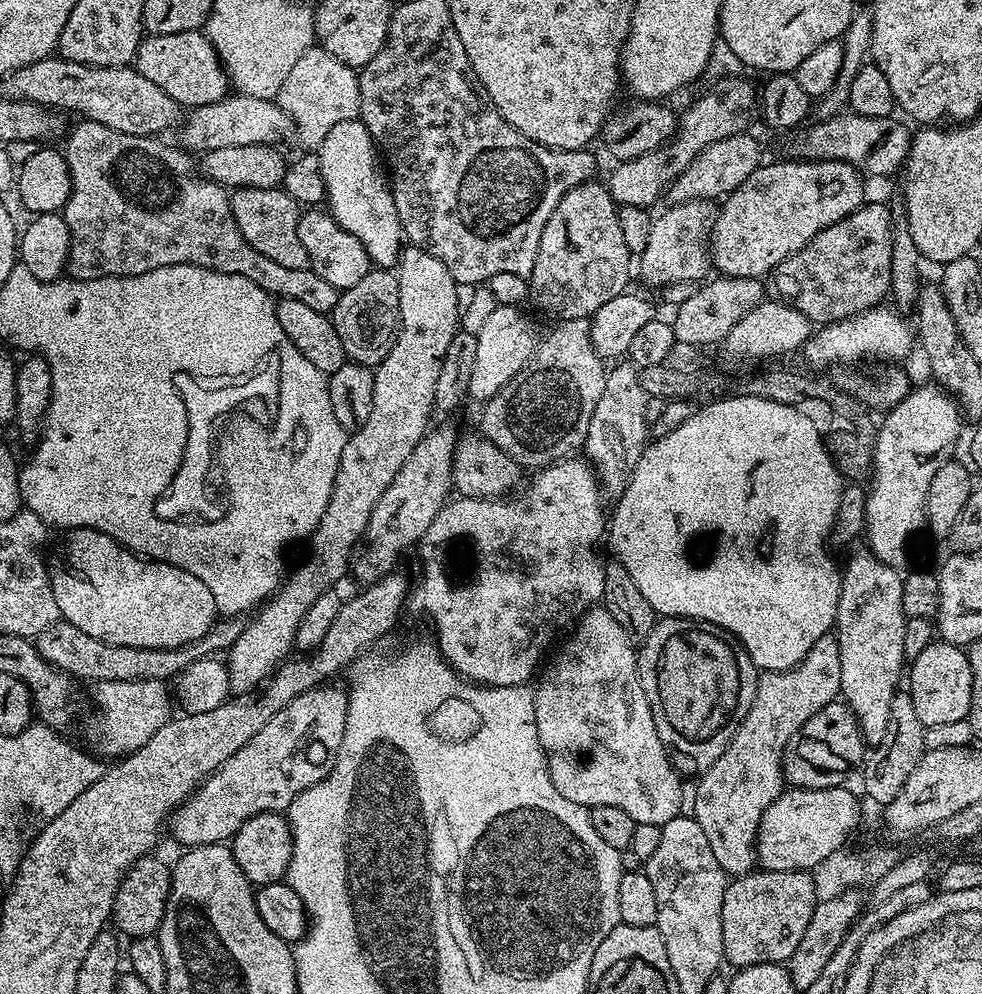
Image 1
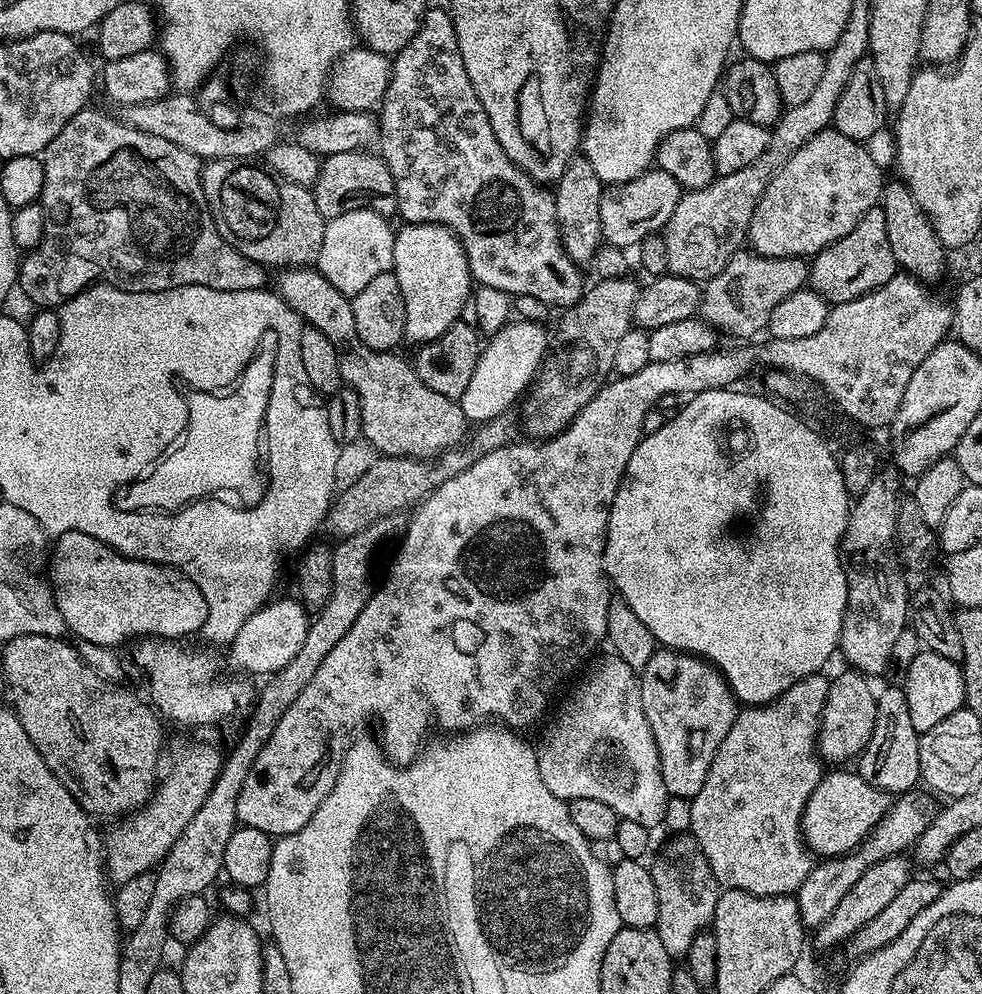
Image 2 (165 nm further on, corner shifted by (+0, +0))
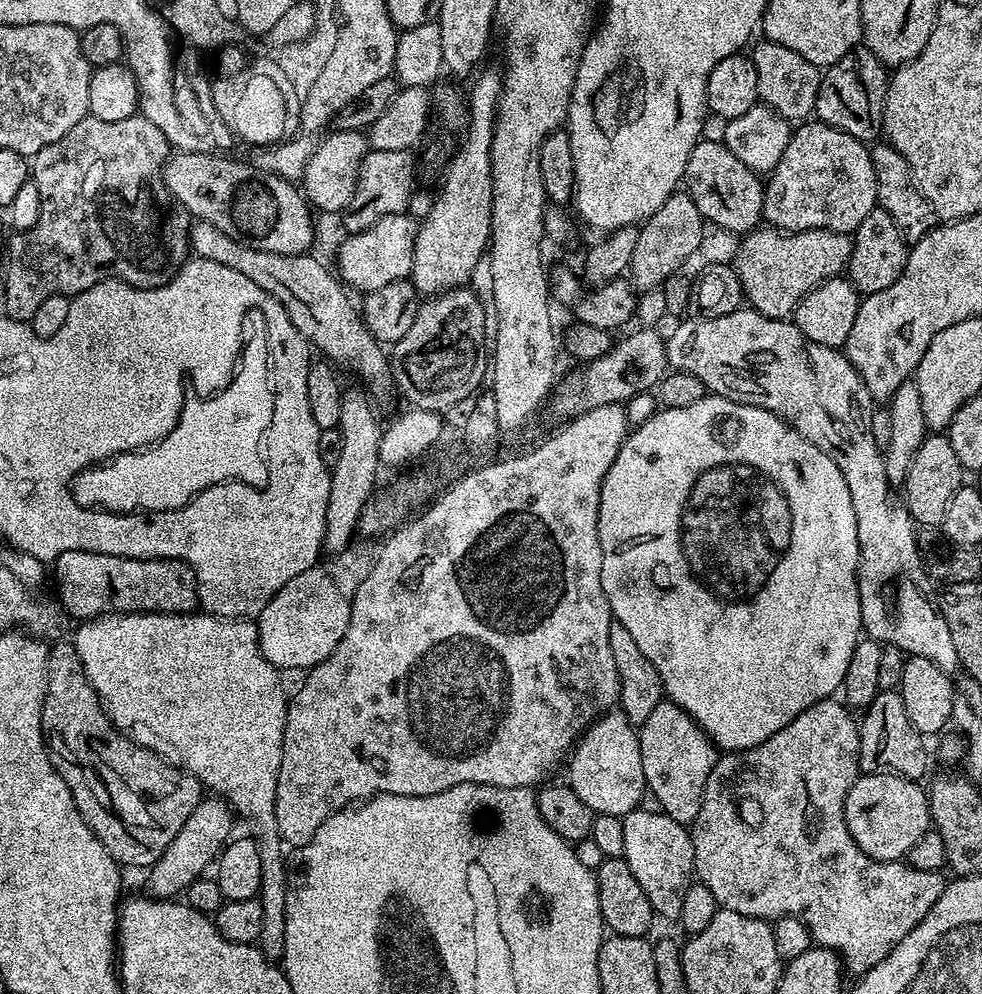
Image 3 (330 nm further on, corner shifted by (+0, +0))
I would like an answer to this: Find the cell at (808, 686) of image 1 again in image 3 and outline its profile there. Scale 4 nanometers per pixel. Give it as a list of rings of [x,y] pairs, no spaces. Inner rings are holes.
[[[829,698],[814,702],[794,722],[782,726],[778,734],[766,738],[758,746],[750,750],[741,752],[725,752],[717,759],[714,770],[710,770],[710,778],[706,778],[706,790],[702,794],[702,806],[698,810],[698,818],[692,825],[690,831],[693,842],[693,862],[695,864],[694,876],[699,883],[705,884],[714,894],[717,905],[726,910],[734,910],[738,914],[746,914],[750,918],[758,918],[775,922],[781,916],[799,916],[808,932],[812,935],[813,941],[821,948],[828,948],[831,952],[840,955],[843,967],[853,972],[853,977],[859,978],[864,973],[869,972],[878,962],[882,962],[930,914],[934,902],[944,893],[946,880],[940,872],[927,872],[913,868],[907,862],[885,862],[870,858],[854,842],[850,830],[846,826],[846,814],[844,813],[844,803],[846,794],[850,794],[850,786],[854,786],[857,776],[861,775],[860,770],[860,729],[857,717],[852,717],[853,713],[839,699]]]

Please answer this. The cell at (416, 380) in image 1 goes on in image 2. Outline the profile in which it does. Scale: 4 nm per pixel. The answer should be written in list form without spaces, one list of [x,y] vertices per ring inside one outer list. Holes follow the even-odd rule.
[[[405,223],[404,228],[397,227],[395,229],[396,237],[394,238],[394,262],[392,267],[398,278],[398,286],[402,286],[402,302],[406,306],[406,330],[404,331],[405,341],[410,345],[419,346],[422,344],[428,344],[432,340],[437,340],[442,334],[446,334],[446,330],[450,330],[450,326],[454,326],[461,319],[460,316],[470,304],[470,297],[474,291],[474,281],[470,274],[470,266],[468,265],[468,259],[464,253],[464,247],[460,244],[460,240],[455,234],[450,231],[445,224],[409,224]]]

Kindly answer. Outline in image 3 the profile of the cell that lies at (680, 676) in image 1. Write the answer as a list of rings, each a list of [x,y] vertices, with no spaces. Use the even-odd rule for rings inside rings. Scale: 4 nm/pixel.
[[[661,699],[658,706],[650,713],[650,718],[639,725],[640,749],[642,750],[642,774],[646,788],[653,791],[662,802],[662,810],[674,820],[685,826],[690,826],[698,818],[698,810],[702,806],[702,794],[706,790],[706,778],[710,778],[710,770],[714,770],[718,759],[718,749],[703,730],[696,725],[694,718],[686,714],[671,700]]]

